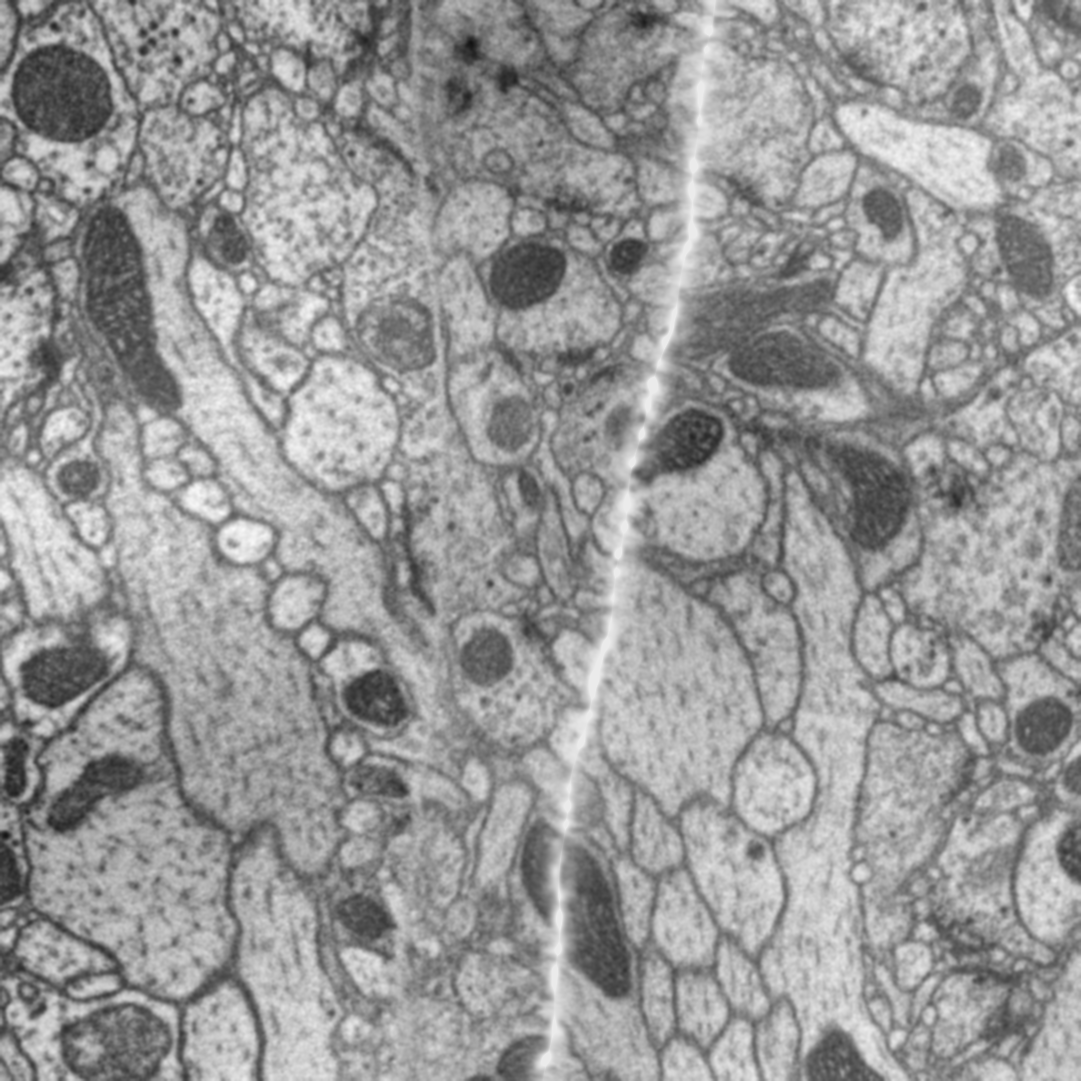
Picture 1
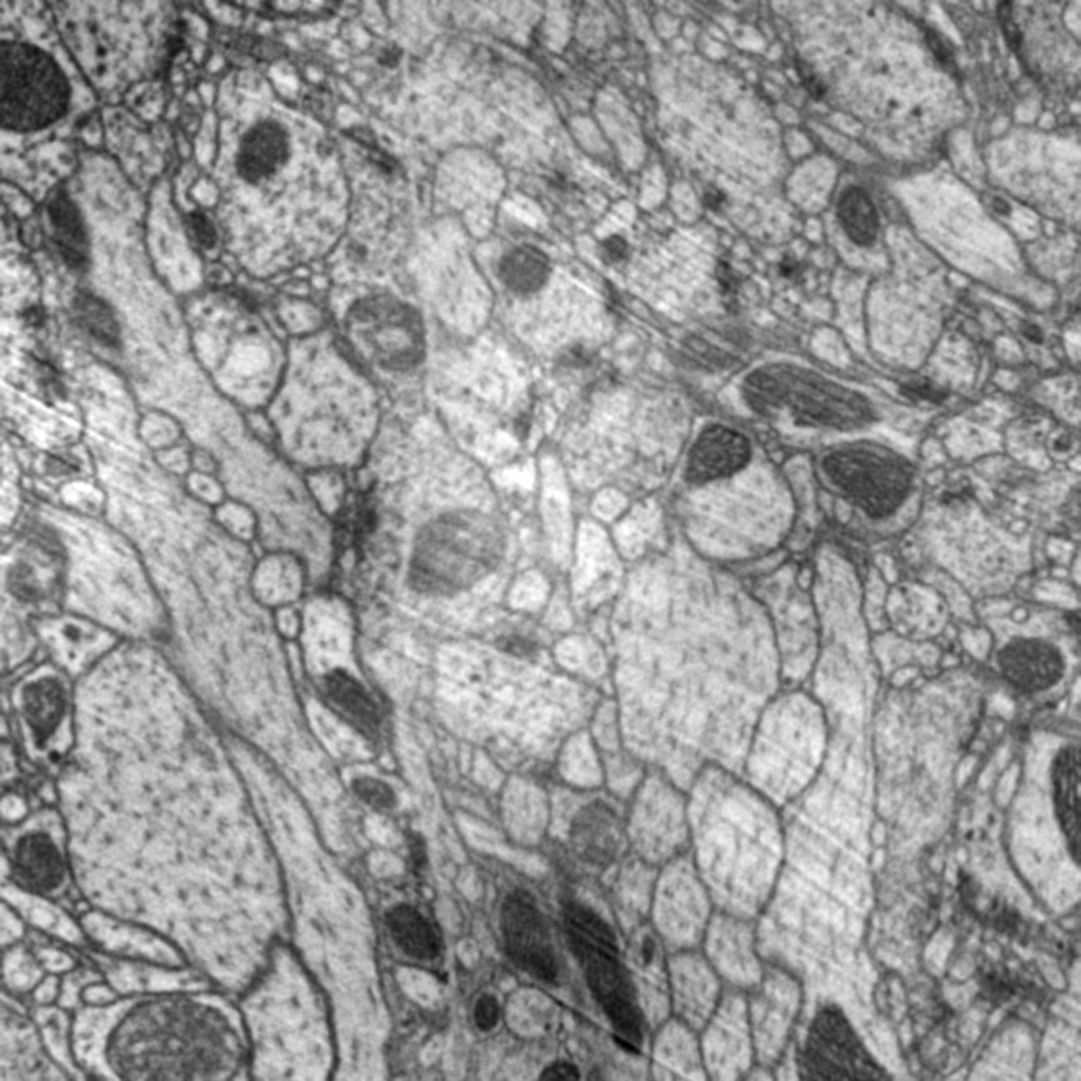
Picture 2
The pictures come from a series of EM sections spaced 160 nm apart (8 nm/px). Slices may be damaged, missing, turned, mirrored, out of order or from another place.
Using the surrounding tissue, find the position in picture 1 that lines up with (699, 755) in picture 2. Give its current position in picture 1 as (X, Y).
(683, 753)

